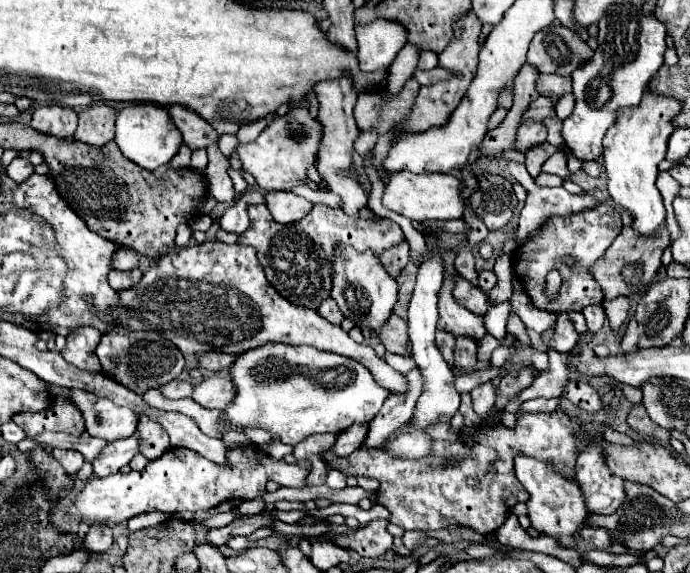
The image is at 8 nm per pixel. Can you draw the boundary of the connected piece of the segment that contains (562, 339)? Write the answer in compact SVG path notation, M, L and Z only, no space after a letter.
M560 313L558 323L556 323L556 337L552 339L550 347L560 351L560 353L568 353L568 351L572 351L576 347L578 339L580 339L580 335L576 333L574 323L568 317L568 313Z

